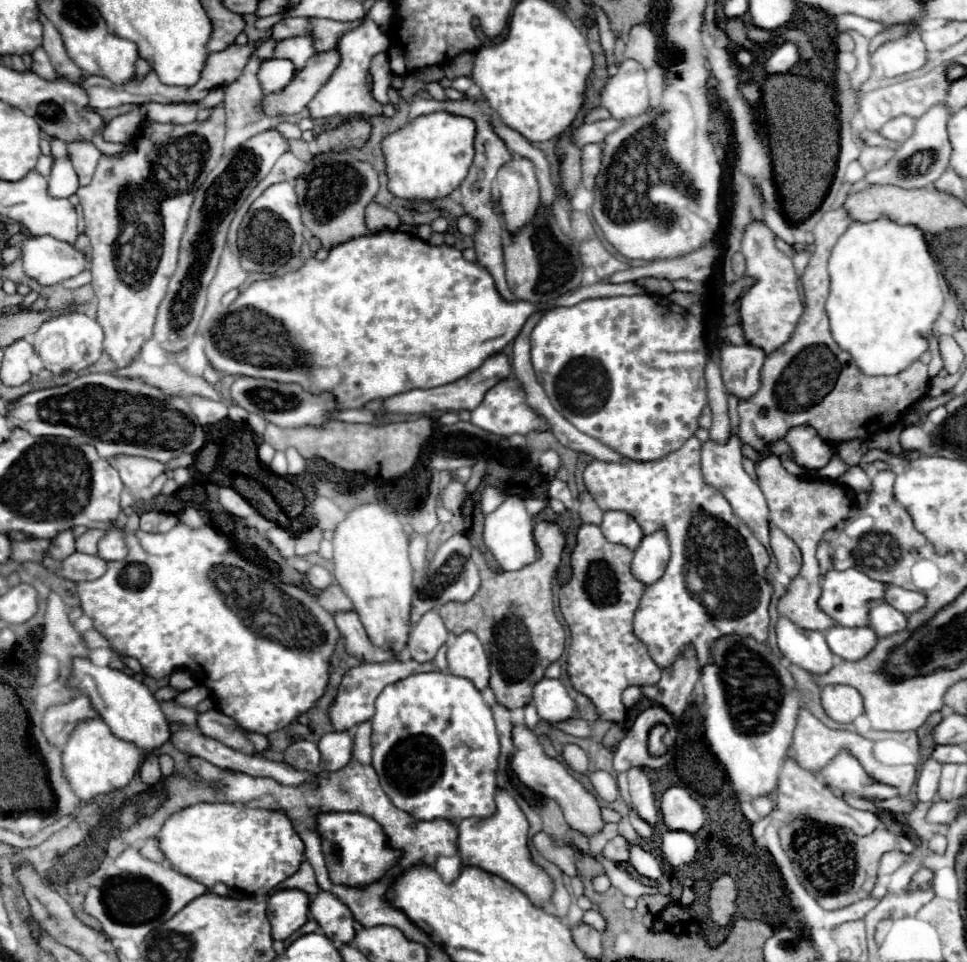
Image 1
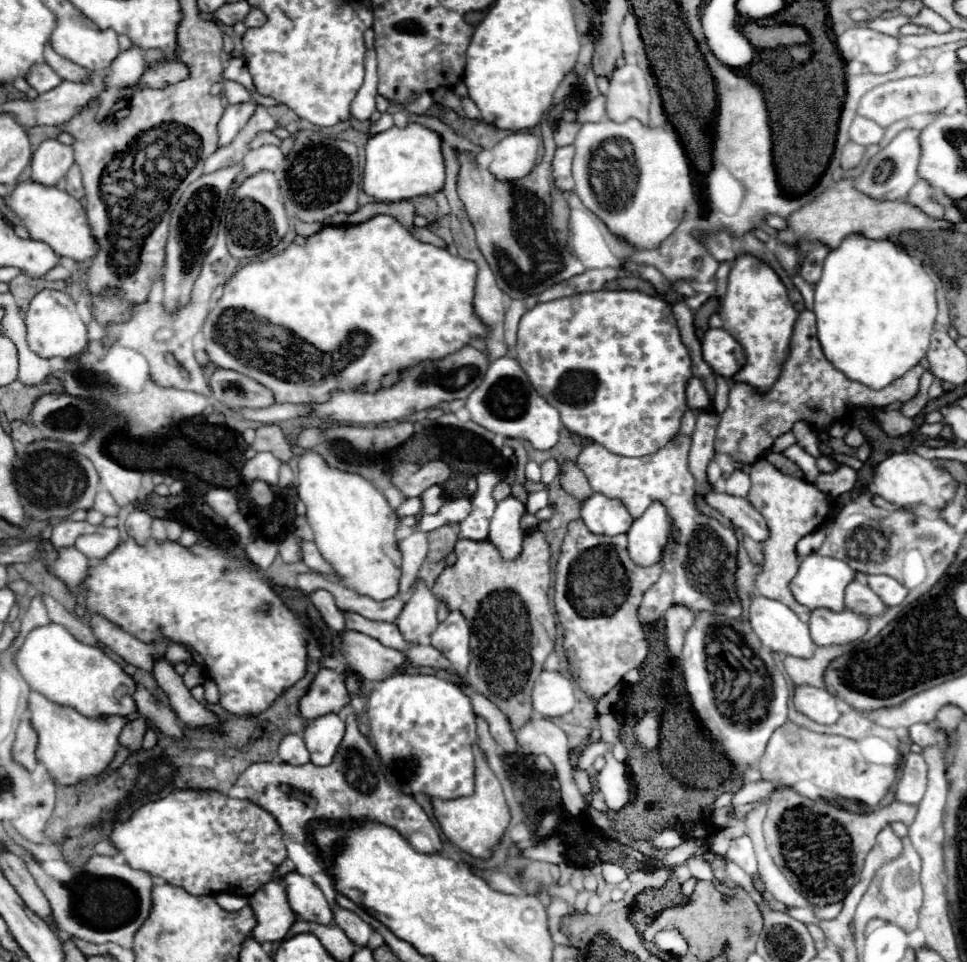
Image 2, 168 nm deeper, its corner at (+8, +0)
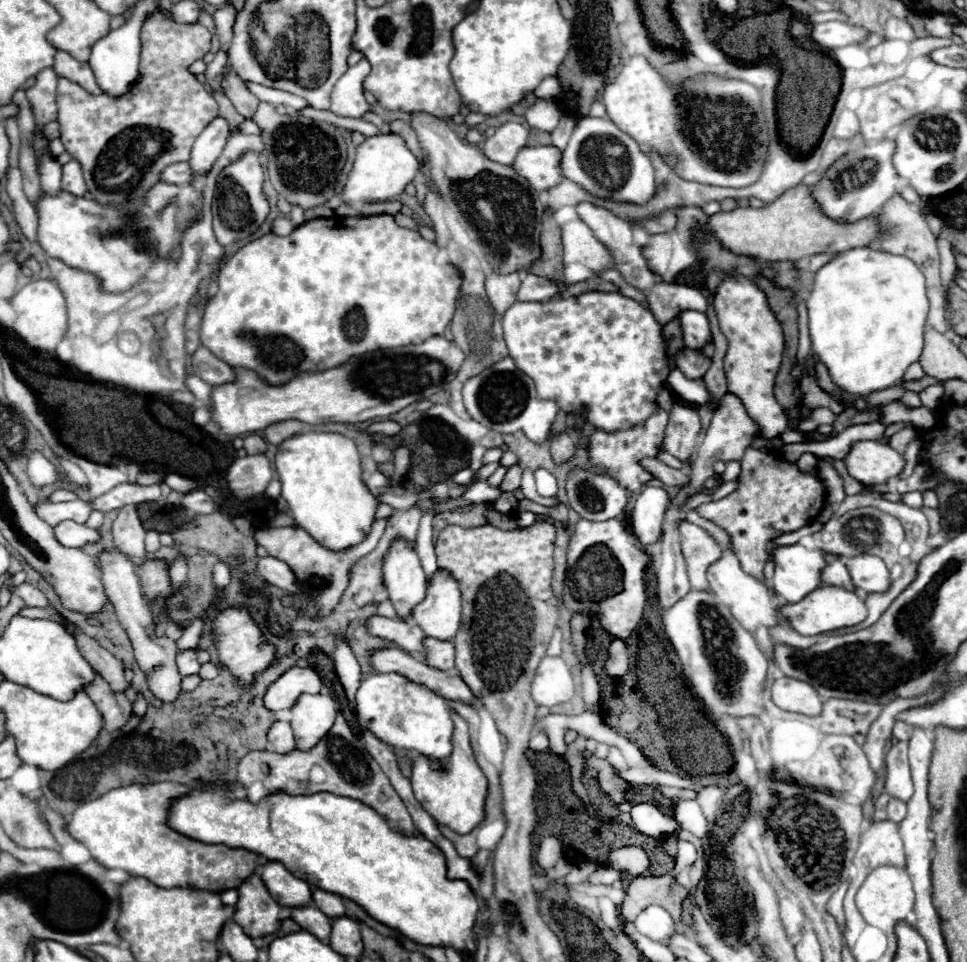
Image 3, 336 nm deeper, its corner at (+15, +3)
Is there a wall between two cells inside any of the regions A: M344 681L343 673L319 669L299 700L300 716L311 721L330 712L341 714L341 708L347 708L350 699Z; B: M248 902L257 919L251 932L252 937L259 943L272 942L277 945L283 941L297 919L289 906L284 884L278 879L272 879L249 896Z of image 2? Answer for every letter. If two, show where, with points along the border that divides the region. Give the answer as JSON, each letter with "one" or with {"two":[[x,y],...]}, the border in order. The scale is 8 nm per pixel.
{"A":"one","B":"one"}

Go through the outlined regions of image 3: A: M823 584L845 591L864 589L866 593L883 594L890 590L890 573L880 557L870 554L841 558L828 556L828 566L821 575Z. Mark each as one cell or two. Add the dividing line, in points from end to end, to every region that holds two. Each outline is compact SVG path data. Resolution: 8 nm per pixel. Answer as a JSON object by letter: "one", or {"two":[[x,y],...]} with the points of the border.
{"A":{"two":[[844,559],[849,576],[856,586]]}}

